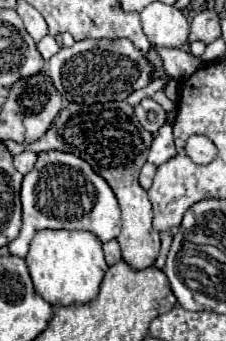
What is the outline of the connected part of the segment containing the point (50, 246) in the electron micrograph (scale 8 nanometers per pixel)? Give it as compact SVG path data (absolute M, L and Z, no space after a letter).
M41 230L31 240L29 254L25 256L29 274L35 284L35 292L47 300L53 308L87 304L97 298L101 280L107 272L101 242L91 232L69 232L69 230Z

